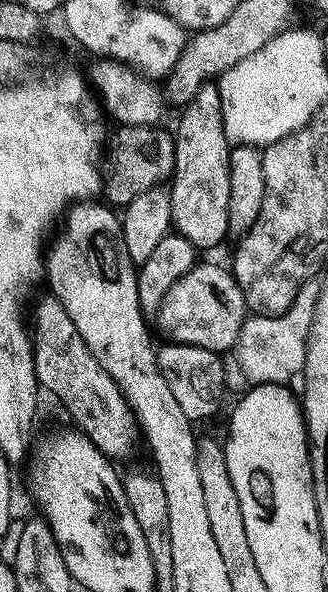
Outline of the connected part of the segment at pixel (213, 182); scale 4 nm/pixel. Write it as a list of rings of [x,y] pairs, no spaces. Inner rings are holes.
[[[217,82],[200,85],[196,95],[181,108],[178,119],[178,135],[174,139],[174,174],[168,187],[170,196],[170,222],[177,234],[184,236],[195,249],[218,247],[227,238],[229,155],[232,144],[224,133],[222,98]]]

